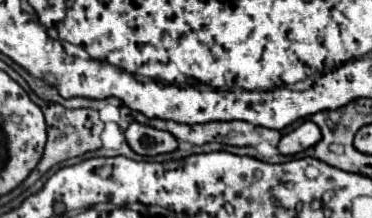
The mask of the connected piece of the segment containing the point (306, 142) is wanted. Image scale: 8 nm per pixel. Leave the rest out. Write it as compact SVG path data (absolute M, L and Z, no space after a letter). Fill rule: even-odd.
M305 121L295 131L283 135L283 139L279 141L279 153L281 155L295 155L295 153L301 153L301 151L313 147L319 141L321 141L319 127L313 121Z

